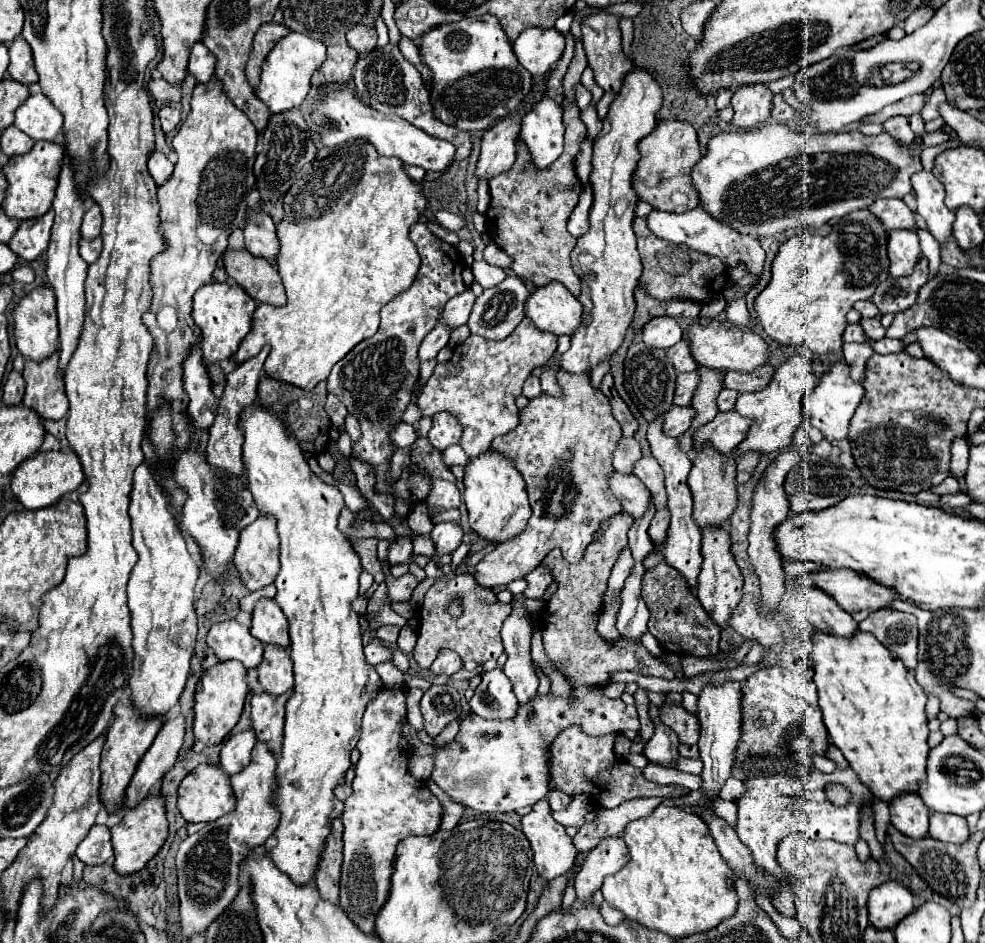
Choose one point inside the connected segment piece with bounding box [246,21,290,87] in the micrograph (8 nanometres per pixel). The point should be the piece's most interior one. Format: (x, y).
(267, 37)

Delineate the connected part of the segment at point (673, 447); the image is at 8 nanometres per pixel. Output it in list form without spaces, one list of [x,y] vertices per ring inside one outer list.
[[[658,417],[656,421],[650,423],[648,427],[648,443],[650,443],[650,451],[656,457],[656,461],[660,463],[660,467],[664,469],[666,475],[666,495],[668,495],[668,509],[670,509],[670,527],[668,527],[668,537],[666,537],[666,545],[664,545],[664,561],[674,567],[676,571],[680,571],[690,587],[690,591],[696,589],[698,585],[698,573],[700,573],[700,565],[702,565],[702,553],[700,553],[700,529],[696,527],[694,519],[692,519],[692,495],[688,489],[688,471],[692,467],[692,461],[688,459],[686,453],[682,453],[678,449],[678,439],[668,437],[662,433],[662,417]]]

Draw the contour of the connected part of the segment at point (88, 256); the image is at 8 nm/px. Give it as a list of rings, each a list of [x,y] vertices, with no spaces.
[[[96,237],[96,239],[92,239],[92,241],[88,241],[88,239],[82,239],[82,241],[80,241],[80,257],[82,257],[88,265],[98,259],[100,251],[102,251],[102,239],[100,239],[100,237]]]

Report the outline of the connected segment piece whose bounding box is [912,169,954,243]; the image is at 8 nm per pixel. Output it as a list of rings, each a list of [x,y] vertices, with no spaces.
[[[916,171],[912,175],[912,187],[918,201],[918,213],[926,219],[928,231],[944,243],[952,235],[954,213],[944,205],[944,187],[932,175],[932,171]]]

